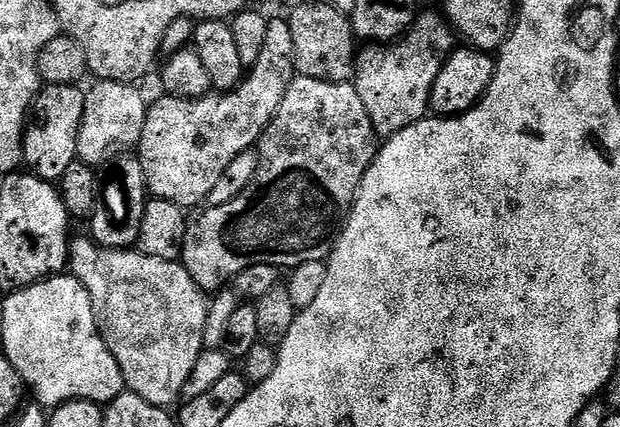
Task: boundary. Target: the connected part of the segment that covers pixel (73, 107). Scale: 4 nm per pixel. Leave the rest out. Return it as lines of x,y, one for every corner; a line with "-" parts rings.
44,85
35,96
27,128
23,131
23,166
36,178
52,184
58,183
77,161
77,132
83,115
84,91
78,85

